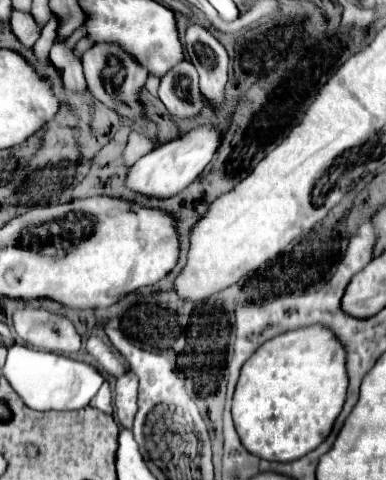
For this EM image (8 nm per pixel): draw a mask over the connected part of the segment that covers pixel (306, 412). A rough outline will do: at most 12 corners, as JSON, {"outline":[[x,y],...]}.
{"outline":[[325,326],[261,344],[243,364],[243,446],[293,462],[331,432],[345,348]]}

